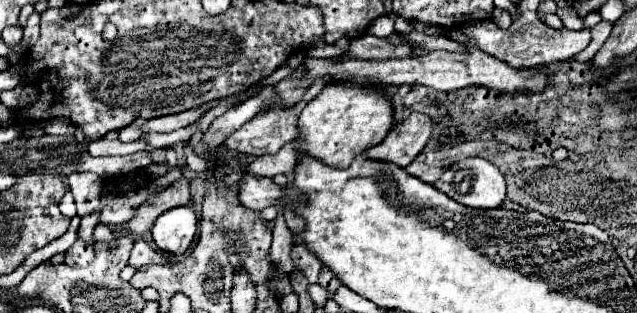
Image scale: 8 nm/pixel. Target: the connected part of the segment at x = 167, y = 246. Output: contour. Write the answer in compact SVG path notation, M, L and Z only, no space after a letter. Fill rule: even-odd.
M178 206L162 212L150 228L156 246L170 254L182 254L196 236L198 218L192 206Z

